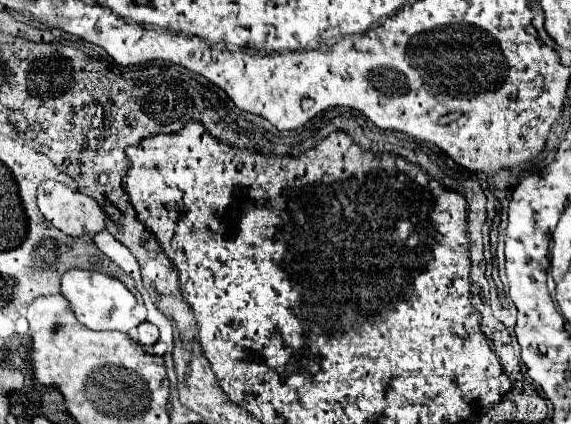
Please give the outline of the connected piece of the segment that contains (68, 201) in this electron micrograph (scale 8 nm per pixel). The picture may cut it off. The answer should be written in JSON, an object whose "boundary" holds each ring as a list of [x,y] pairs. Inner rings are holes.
{"boundary":[[[43,181],[37,189],[37,205],[39,211],[43,213],[43,217],[57,227],[59,231],[63,231],[65,235],[71,237],[79,237],[79,235],[97,235],[99,231],[105,229],[105,213],[99,207],[99,203],[79,191],[69,189],[63,183],[57,181]]]}

